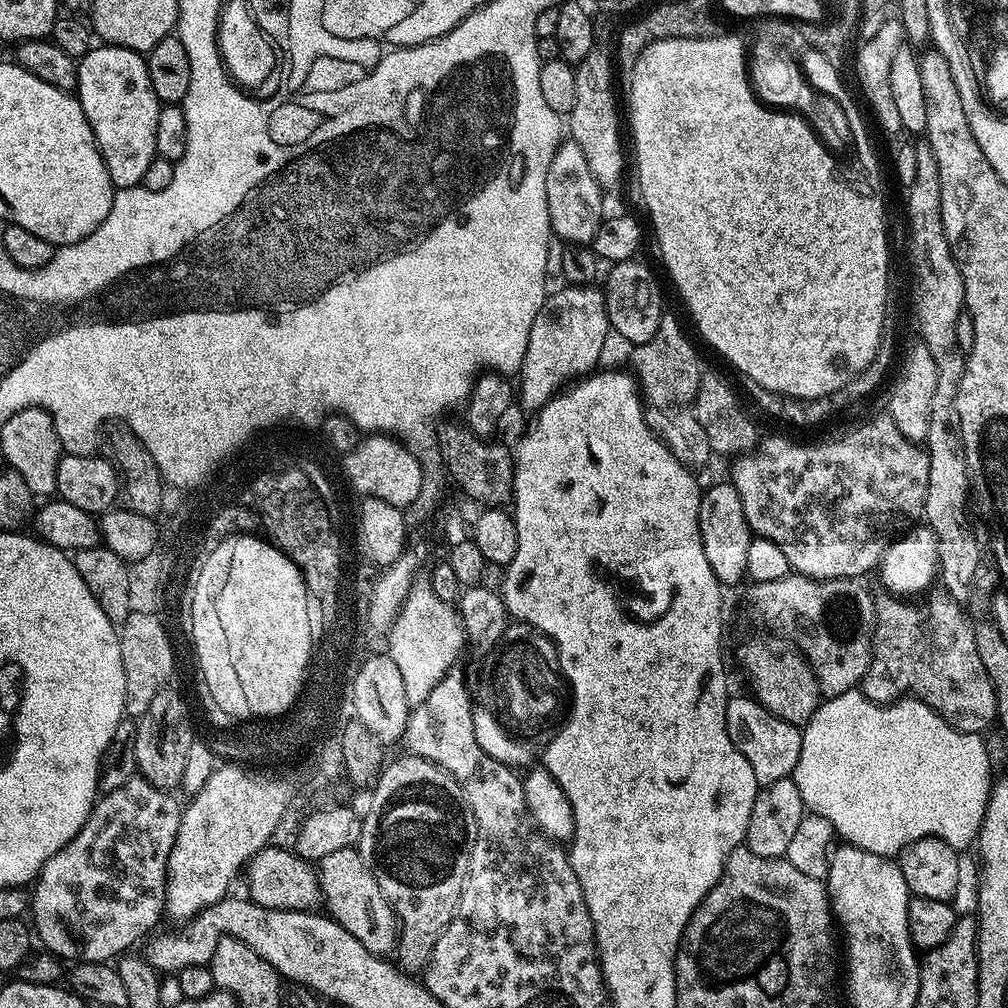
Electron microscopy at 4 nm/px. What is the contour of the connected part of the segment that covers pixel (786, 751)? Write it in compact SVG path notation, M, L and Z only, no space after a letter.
M729 695L726 730L742 758L750 762L750 770L754 770L757 785L763 786L789 779L800 761L804 733L797 725L778 718L773 712L767 712L759 700L748 696Z

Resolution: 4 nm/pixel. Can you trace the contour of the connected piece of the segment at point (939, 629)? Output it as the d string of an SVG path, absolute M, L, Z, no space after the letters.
M937 590L925 604L907 604L909 602L904 598L890 598L883 605L882 603L876 609L876 622L872 629L872 657L868 663L868 669L862 681L862 691L864 697L873 700L875 704L891 704L904 697L912 697L921 700L926 706L930 706L941 716L950 726L954 726L959 732L979 732L983 733L984 728L993 727L996 715L996 691L990 682L990 674L986 674L986 666L982 666L982 658L978 658L978 646L976 645L976 630L973 621L968 621L968 616L963 612L961 601L949 596L943 590Z

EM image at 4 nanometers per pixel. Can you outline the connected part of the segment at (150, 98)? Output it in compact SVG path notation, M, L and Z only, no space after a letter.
M101 46L90 50L90 54L79 57L78 67L78 99L112 179L112 187L116 190L137 187L143 181L150 162L156 157L154 137L158 130L158 114L162 107L154 94L154 86L150 86L147 59L139 52L130 51L129 48Z

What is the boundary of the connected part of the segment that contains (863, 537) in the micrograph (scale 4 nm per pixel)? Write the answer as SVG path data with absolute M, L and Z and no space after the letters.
M880 414L873 420L868 420L857 432L844 436L841 440L824 440L821 444L799 444L796 440L787 440L784 436L768 436L755 445L754 450L739 453L732 464L732 476L730 482L738 490L742 498L742 506L746 514L748 527L756 536L766 538L779 546L782 554L790 562L792 572L801 576L809 576L811 580L842 580L845 578L863 577L863 572L874 569L881 563L885 552L909 526L915 525L924 515L924 503L926 502L926 482L930 474L928 465L928 453L919 443L907 440L894 426L894 422L886 414Z

